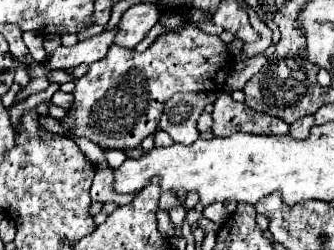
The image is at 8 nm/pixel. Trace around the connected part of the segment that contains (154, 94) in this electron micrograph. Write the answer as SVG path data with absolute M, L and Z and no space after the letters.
M186 24L178 34L166 32L164 42L162 38L156 38L144 52L136 52L134 48L120 48L110 46L108 54L92 62L88 72L78 78L74 84L74 104L66 110L66 116L58 120L58 124L64 128L64 136L78 140L88 138L94 144L98 144L102 150L132 150L138 148L140 142L150 136L158 128L158 120L162 116L162 110L166 102L178 94L178 92L212 92L216 88L224 88L226 76L228 76L228 48L218 36L210 36L202 30L198 30L194 24Z

